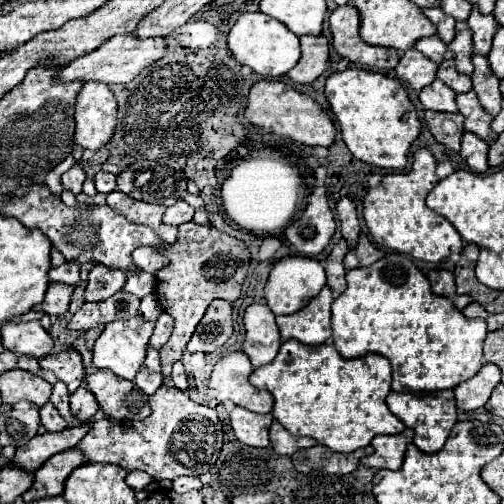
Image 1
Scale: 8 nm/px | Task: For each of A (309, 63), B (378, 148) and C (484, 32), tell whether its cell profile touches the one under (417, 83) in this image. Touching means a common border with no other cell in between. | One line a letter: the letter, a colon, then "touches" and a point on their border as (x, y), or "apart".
A: apart
B: touches (402, 82)
C: apart

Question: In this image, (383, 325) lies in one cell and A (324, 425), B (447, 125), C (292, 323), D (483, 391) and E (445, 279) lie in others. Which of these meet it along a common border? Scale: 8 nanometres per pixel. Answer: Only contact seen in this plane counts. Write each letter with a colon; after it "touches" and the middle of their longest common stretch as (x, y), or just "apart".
A: touches (365, 355)
B: apart
C: touches (330, 319)
D: touches (469, 377)
E: touches (441, 295)

